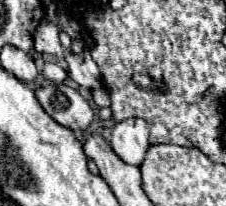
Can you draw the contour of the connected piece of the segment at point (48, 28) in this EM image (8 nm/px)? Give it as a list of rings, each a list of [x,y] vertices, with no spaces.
[[[43,20],[39,26],[37,26],[37,32],[35,32],[35,50],[41,52],[41,54],[53,54],[57,58],[65,58],[67,50],[63,50],[63,44],[59,42],[59,26],[49,22],[49,20]]]

